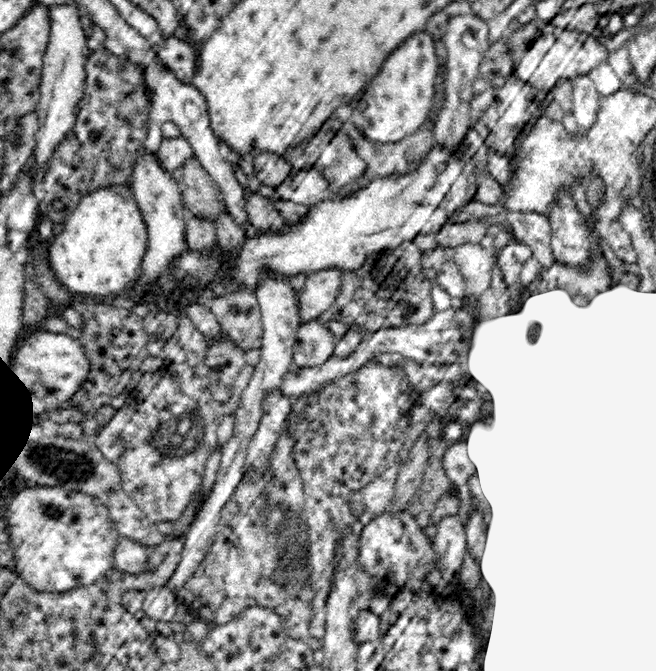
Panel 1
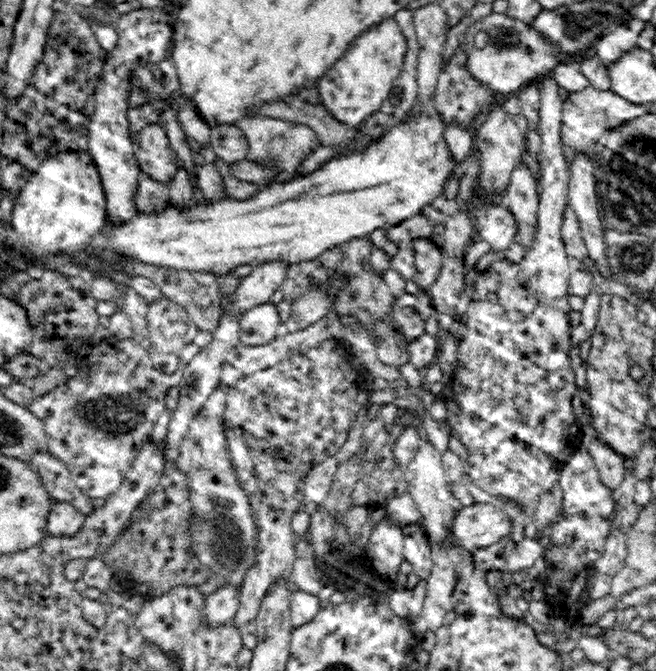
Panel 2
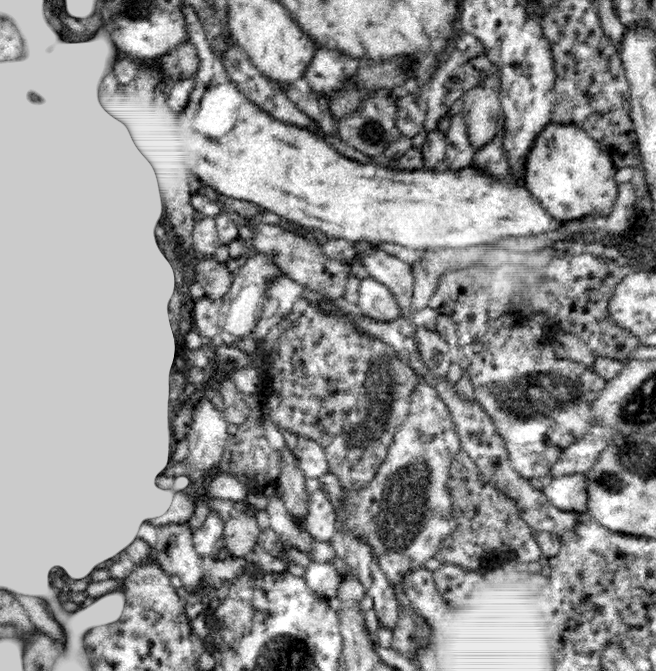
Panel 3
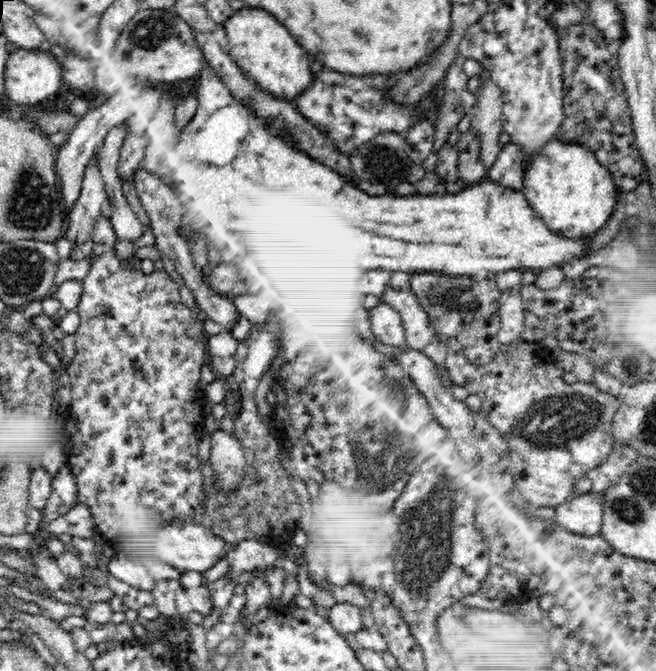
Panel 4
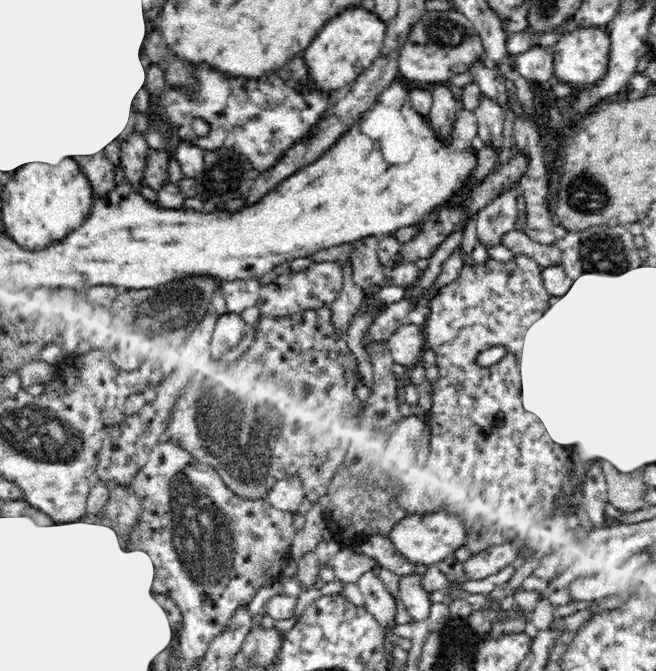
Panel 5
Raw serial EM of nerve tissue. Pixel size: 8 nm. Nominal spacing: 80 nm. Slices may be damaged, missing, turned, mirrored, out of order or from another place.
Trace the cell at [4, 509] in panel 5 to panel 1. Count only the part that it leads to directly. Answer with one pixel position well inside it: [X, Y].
[129, 557]

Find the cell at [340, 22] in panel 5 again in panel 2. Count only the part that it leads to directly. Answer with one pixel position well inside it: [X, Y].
[352, 87]

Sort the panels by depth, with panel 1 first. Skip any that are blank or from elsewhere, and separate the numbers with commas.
1, 2, 3, 4, 5

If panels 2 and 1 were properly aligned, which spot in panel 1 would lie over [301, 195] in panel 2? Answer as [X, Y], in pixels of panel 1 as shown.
[344, 213]

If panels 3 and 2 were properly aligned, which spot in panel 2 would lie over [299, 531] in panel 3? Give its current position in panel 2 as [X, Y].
[329, 560]

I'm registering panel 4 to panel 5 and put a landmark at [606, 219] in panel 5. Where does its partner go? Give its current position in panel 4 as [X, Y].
[17, 236]

